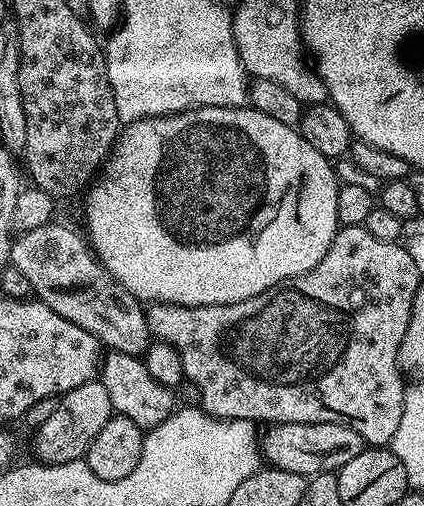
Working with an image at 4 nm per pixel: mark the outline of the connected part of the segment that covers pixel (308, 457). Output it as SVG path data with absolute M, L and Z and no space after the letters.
M275 423L266 426L259 439L259 455L268 466L306 477L336 473L366 447L355 429L334 423Z

